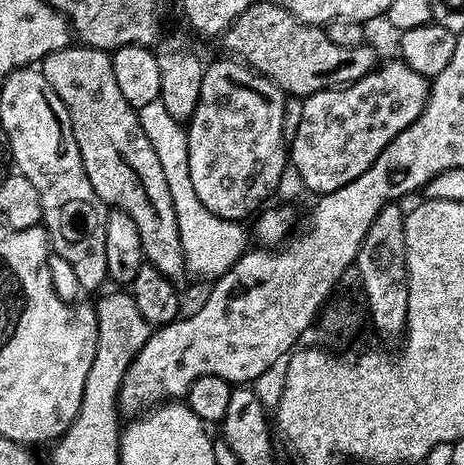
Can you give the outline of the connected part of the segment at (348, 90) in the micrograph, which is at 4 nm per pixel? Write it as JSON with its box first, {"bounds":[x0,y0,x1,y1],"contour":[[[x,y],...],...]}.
{"bounds":[289,62,429,196],"contour":[[[380,62],[356,83],[318,91],[302,100],[299,124],[289,139],[289,163],[316,196],[357,181],[377,161],[381,149],[421,117],[429,94],[428,76],[417,73],[408,63],[394,62]]]}

